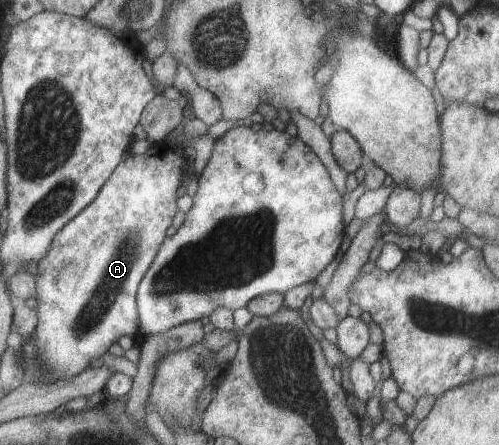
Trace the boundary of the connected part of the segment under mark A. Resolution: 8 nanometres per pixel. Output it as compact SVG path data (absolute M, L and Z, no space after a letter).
M167 142L153 143L149 150L143 155L132 155L128 160L123 160L123 162L115 168L111 176L109 176L109 180L105 182L105 185L101 188L95 200L83 211L80 211L75 218L69 220L67 224L56 233L46 256L38 263L39 273L35 277L36 294L34 295L38 303L36 308L38 324L34 331L34 346L38 353L36 364L45 375L52 377L53 381L63 381L78 376L83 370L86 370L90 366L93 360L103 357L106 352L109 351L111 345L119 341L122 336L128 335L134 338L137 331L140 330L140 319L136 300L138 287L145 272L151 267L155 256L158 254L160 245L166 240L166 230L169 226L172 226L175 213L179 211L177 206L177 190L179 190L181 186L182 176L187 173L188 165L189 161L186 156L179 154Z

